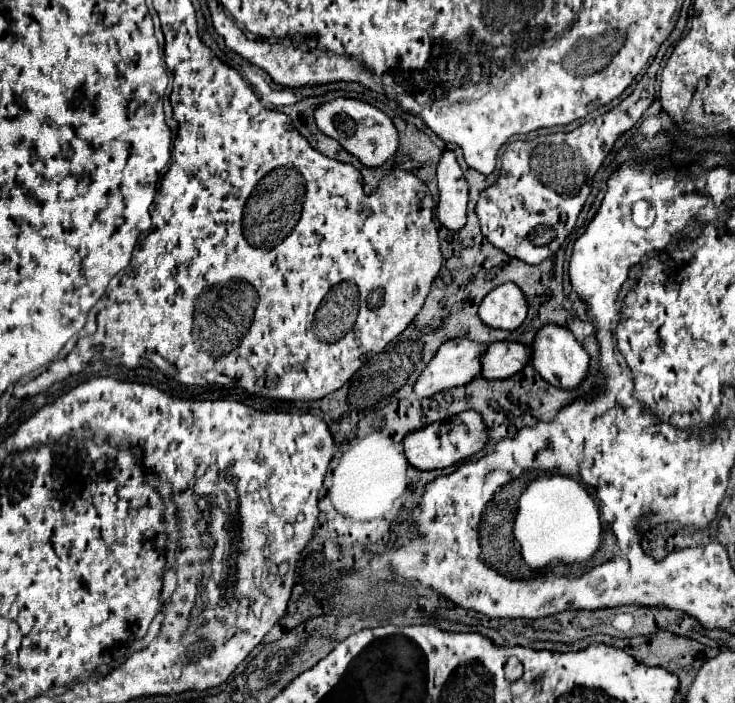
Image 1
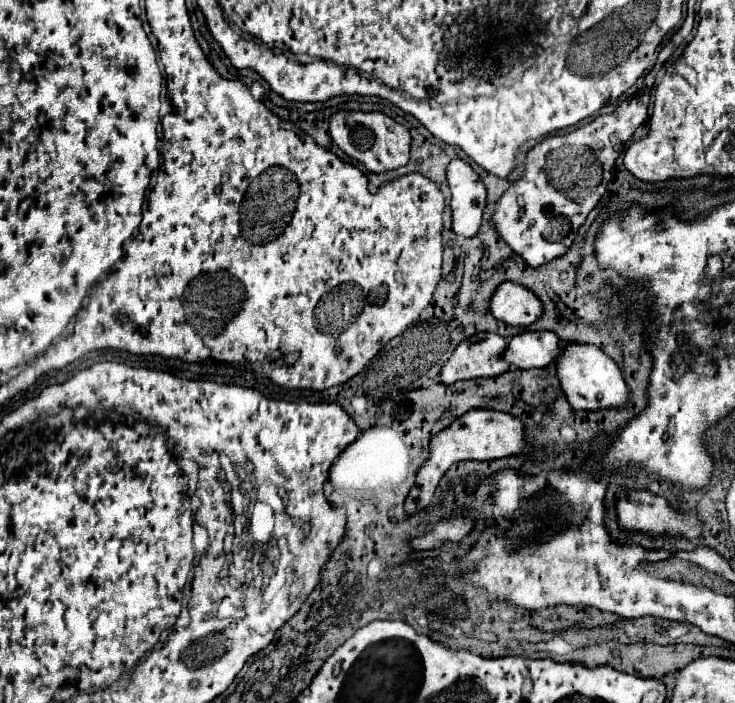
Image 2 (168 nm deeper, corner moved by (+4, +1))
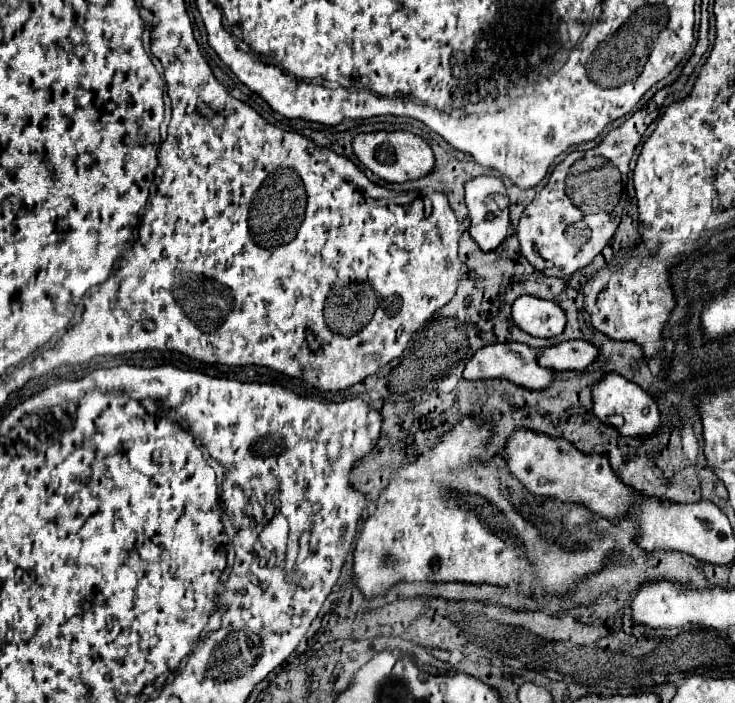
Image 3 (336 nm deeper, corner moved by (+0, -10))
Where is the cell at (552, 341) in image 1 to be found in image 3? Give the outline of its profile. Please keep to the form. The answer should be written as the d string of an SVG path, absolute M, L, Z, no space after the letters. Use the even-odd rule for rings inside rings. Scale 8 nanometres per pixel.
M607 374L601 382L593 386L593 414L605 424L609 424L607 420L611 416L621 416L623 426L619 430L623 436L653 436L653 432L661 428L661 412L657 402L637 384L625 380L619 374Z

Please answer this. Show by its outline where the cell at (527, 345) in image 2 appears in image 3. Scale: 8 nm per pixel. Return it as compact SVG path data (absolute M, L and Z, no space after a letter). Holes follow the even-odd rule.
M569 340L561 342L557 346L551 346L545 350L543 356L539 356L539 364L553 368L557 372L561 370L585 370L589 364L593 364L599 356L599 348L593 346L587 340Z

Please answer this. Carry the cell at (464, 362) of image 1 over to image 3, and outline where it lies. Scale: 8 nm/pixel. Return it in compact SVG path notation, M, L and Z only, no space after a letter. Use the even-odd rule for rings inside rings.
M509 342L509 344L489 344L481 350L475 352L475 356L467 362L463 376L467 380L481 380L481 378L507 378L523 388L529 390L545 390L551 386L555 380L555 370L549 370L537 362L539 350L519 344L519 342Z

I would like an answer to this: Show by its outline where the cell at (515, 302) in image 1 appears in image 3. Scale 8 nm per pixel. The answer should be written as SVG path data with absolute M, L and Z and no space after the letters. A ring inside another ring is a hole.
M519 296L515 300L513 320L521 330L537 338L559 336L567 324L565 310L559 304L535 296Z

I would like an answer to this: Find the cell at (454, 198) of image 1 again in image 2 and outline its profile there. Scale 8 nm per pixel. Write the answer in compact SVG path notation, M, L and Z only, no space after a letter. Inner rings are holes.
M455 157L447 165L447 185L451 189L451 231L455 235L473 237L479 231L485 207L485 187L481 177L469 163Z

